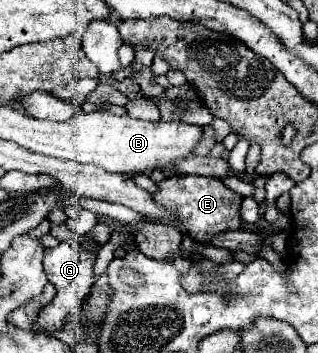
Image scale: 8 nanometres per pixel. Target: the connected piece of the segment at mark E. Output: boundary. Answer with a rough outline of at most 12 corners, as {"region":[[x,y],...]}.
{"region":[[174,175],[152,199],[208,243],[241,226],[243,197],[220,179]]}

